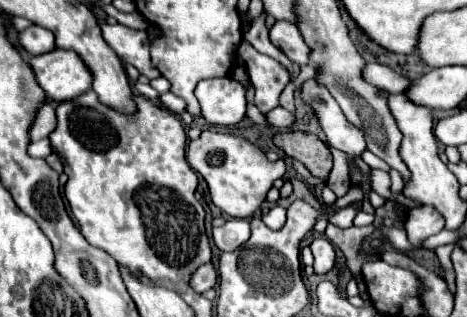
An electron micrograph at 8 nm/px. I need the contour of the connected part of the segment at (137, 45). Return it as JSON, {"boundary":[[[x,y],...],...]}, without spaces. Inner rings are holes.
{"boundary":[[[106,22],[100,24],[100,30],[104,40],[120,56],[122,62],[136,66],[138,72],[150,80],[160,76],[160,72],[150,62],[150,54],[148,54],[150,42],[144,30],[132,30],[122,24],[106,24]]]}

